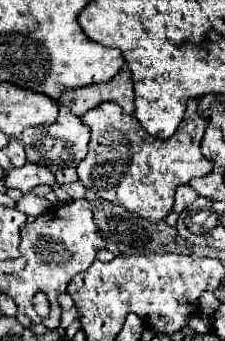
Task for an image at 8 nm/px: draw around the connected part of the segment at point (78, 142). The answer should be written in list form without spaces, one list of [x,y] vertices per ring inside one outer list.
[[[59,105],[59,117],[53,125],[25,129],[21,133],[21,141],[23,141],[23,147],[25,147],[27,161],[49,167],[51,171],[57,171],[57,169],[65,169],[65,167],[77,167],[77,163],[87,155],[89,129],[65,105]]]

